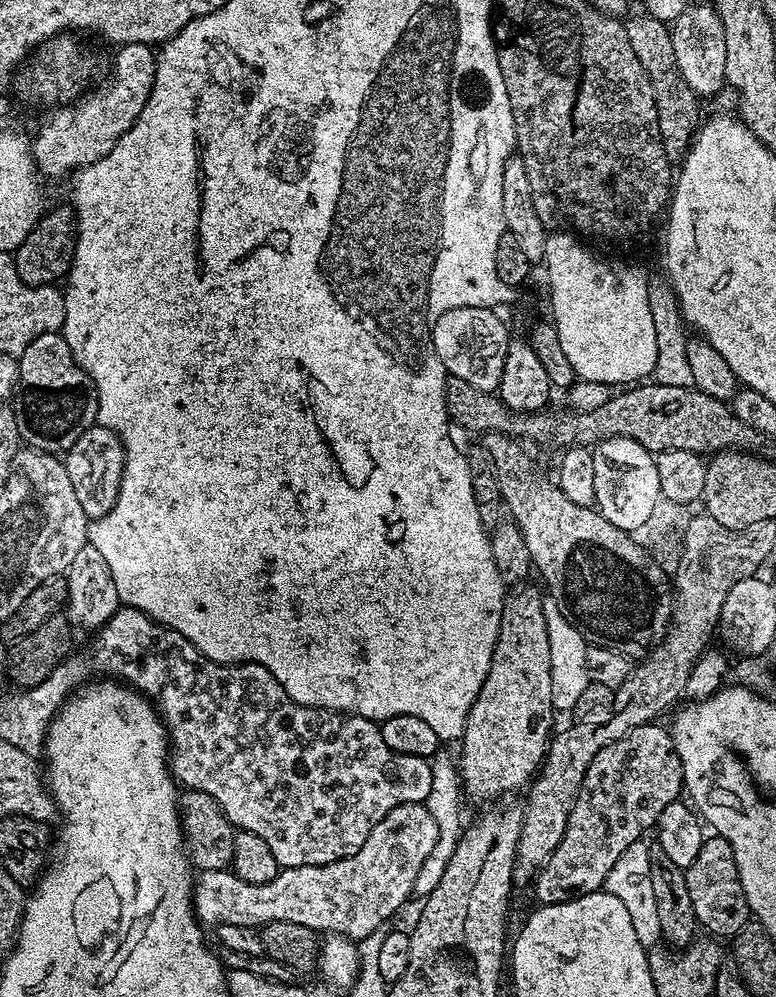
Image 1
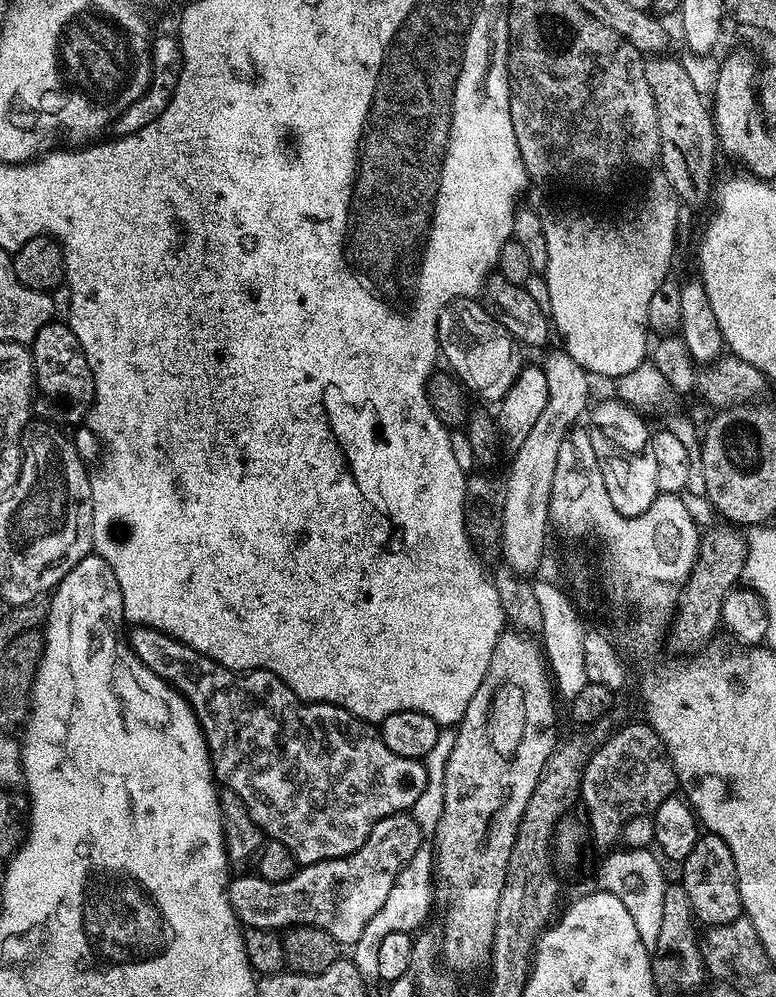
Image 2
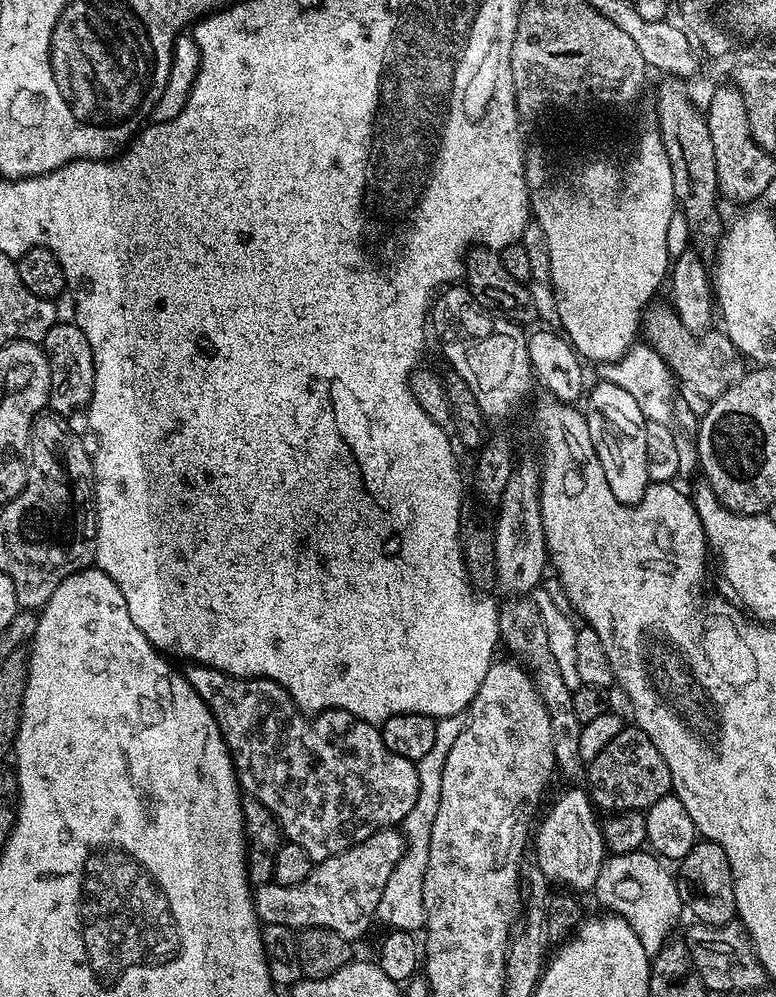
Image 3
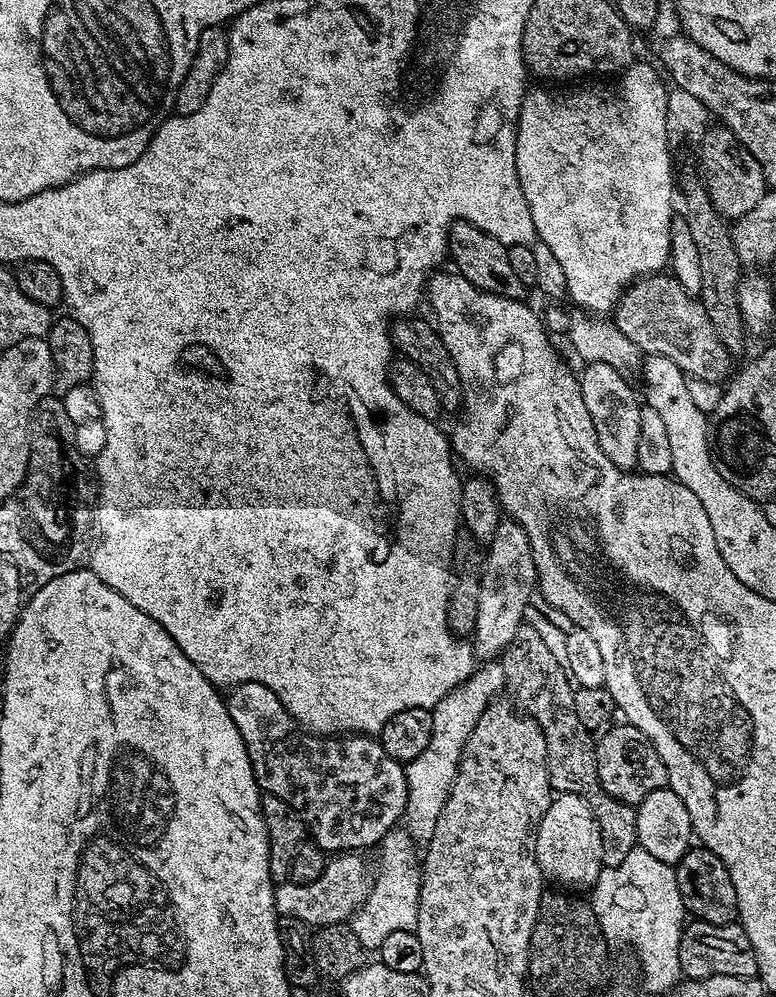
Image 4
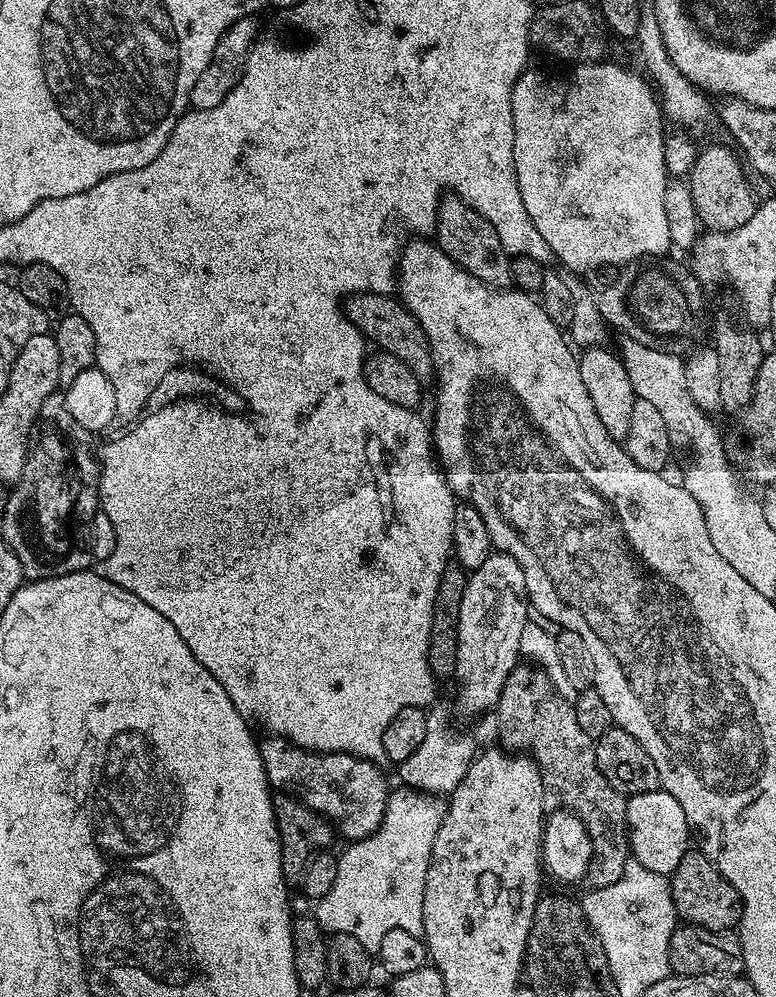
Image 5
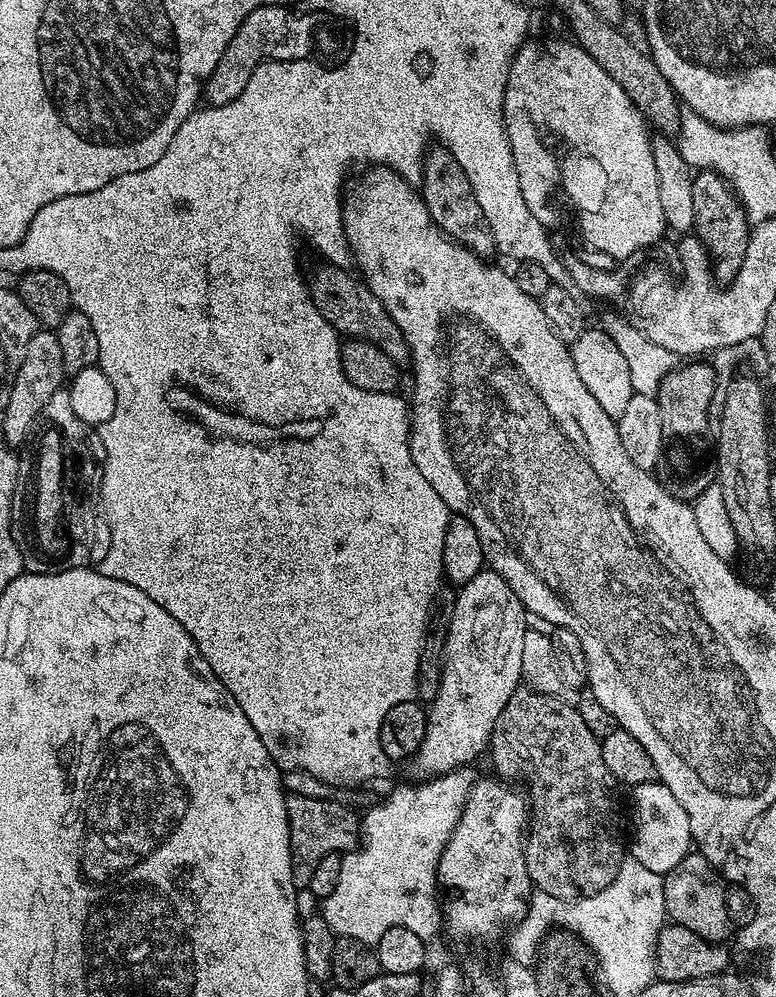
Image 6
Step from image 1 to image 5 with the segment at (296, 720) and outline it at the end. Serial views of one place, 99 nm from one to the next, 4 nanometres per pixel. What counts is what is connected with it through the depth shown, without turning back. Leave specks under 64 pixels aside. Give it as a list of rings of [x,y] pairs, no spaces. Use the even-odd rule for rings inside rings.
[[[268,734],[265,737],[259,741],[260,757],[264,760],[268,782],[273,789],[283,789],[280,788],[283,784],[292,788],[301,784],[308,788],[308,807],[331,821],[335,831],[345,836],[345,841],[366,839],[379,830],[390,795],[390,785],[379,763],[352,756],[346,750],[309,752],[282,736]]]

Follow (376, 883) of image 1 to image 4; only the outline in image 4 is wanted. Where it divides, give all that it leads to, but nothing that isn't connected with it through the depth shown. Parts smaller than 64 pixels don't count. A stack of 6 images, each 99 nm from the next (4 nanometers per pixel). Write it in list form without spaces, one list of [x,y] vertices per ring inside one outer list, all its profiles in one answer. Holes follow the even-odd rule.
[[[356,852],[333,855],[324,868],[322,878],[314,878],[314,882],[309,884],[289,882],[275,885],[277,913],[281,917],[298,918],[298,922],[309,926],[342,924],[352,920],[363,906],[373,884],[368,864],[360,856],[363,855]]]

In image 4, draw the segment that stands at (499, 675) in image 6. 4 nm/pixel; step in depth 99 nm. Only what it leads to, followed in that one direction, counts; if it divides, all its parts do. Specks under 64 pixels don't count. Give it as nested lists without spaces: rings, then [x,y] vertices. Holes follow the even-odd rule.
[[[511,518],[501,519],[498,531],[494,534],[491,544],[487,545],[484,557],[484,577],[482,578],[482,594],[478,598],[478,618],[476,630],[470,637],[470,643],[479,659],[492,662],[512,643],[514,634],[524,623],[524,611],[533,603],[532,592],[537,591],[536,563],[530,546],[530,538],[526,530]]]

